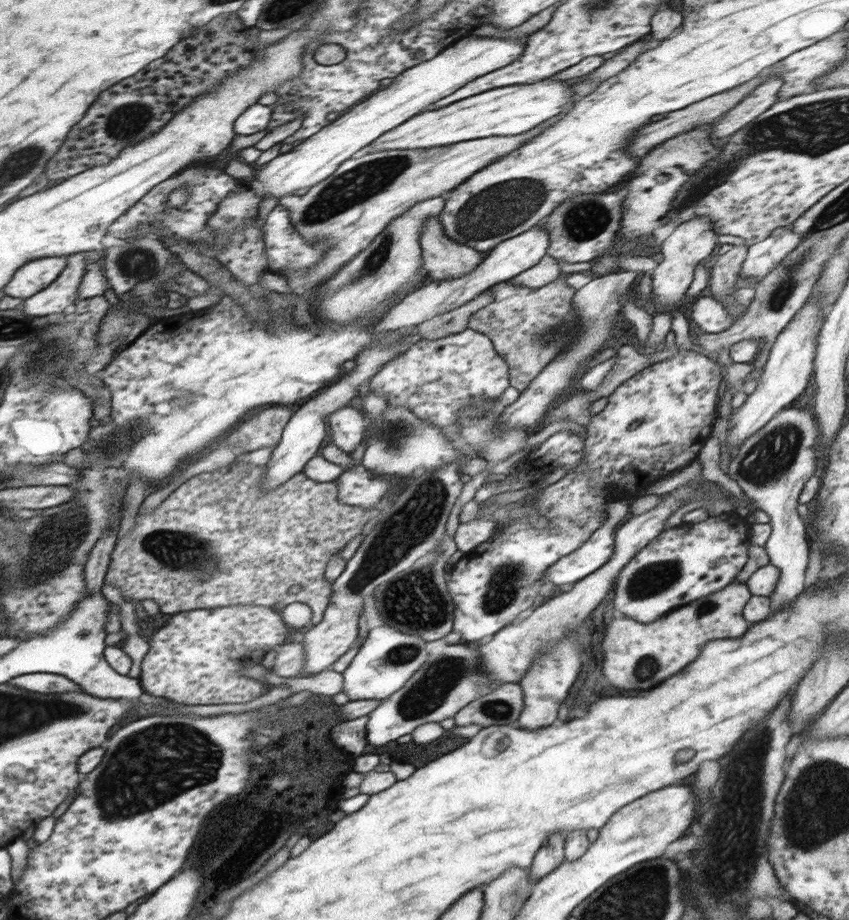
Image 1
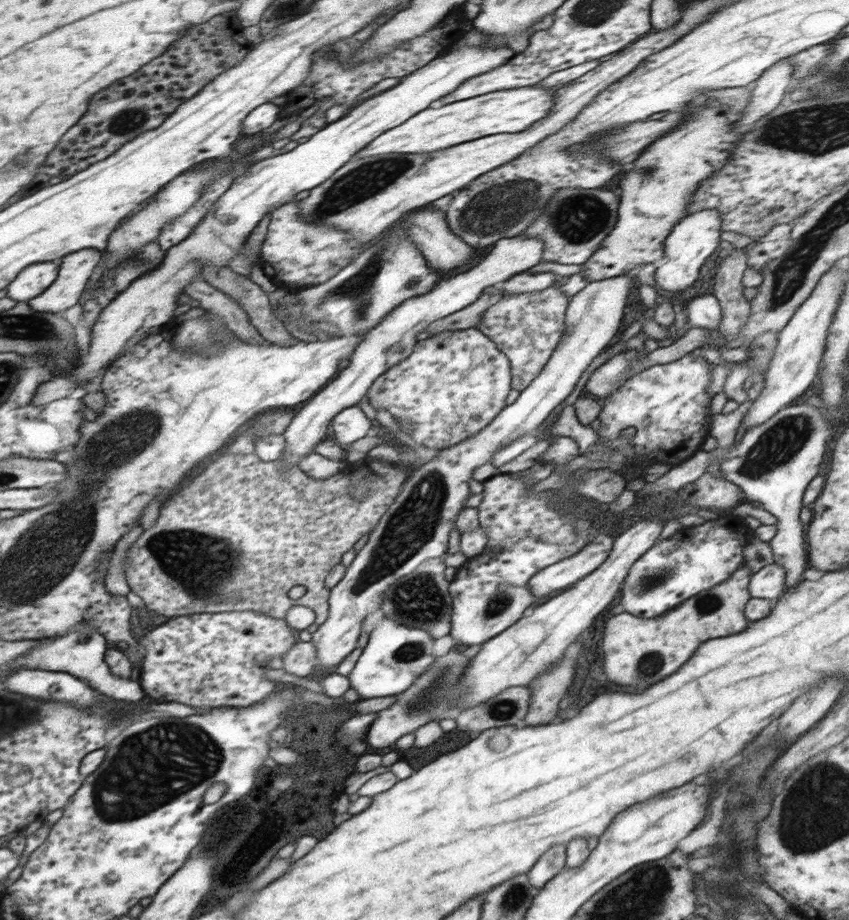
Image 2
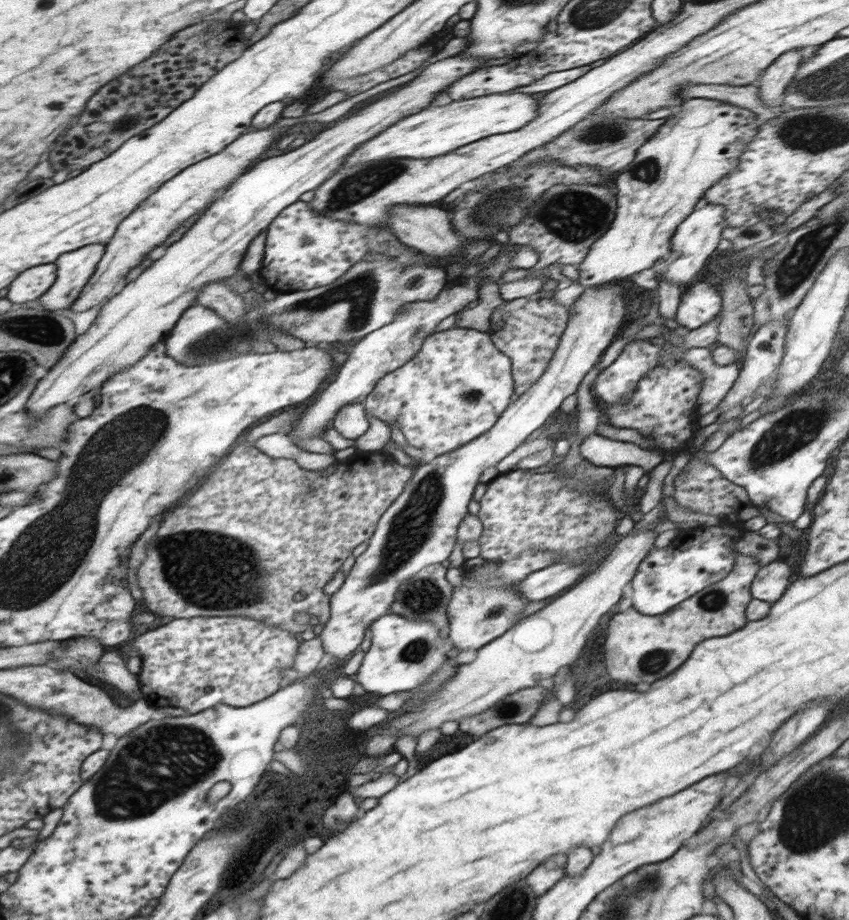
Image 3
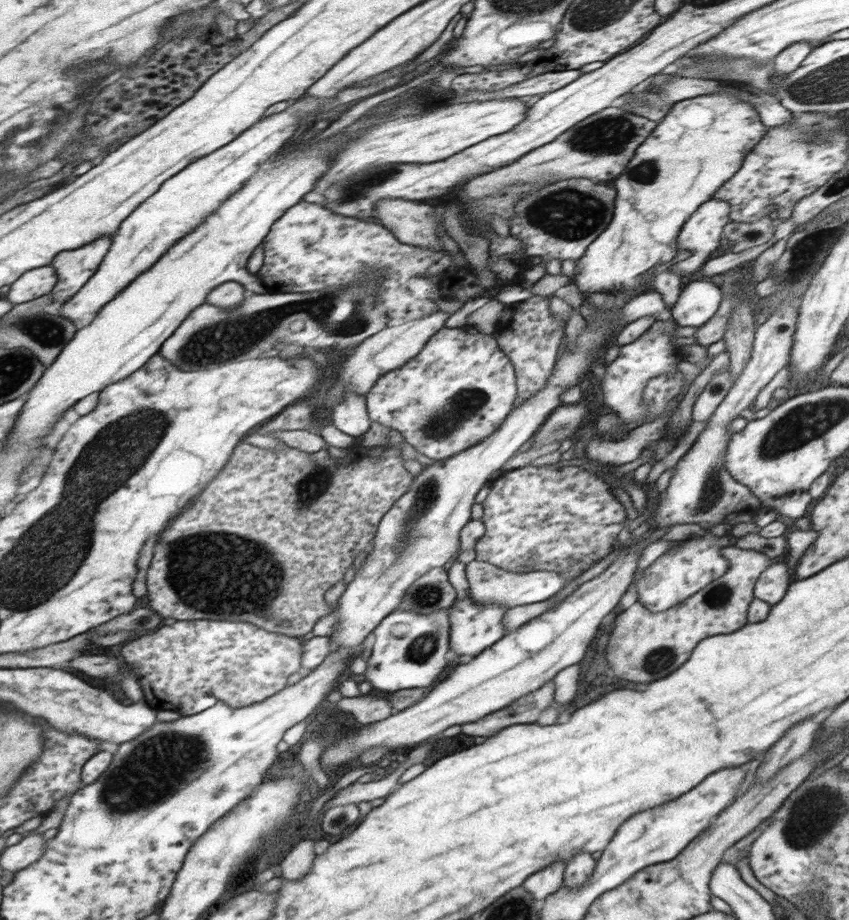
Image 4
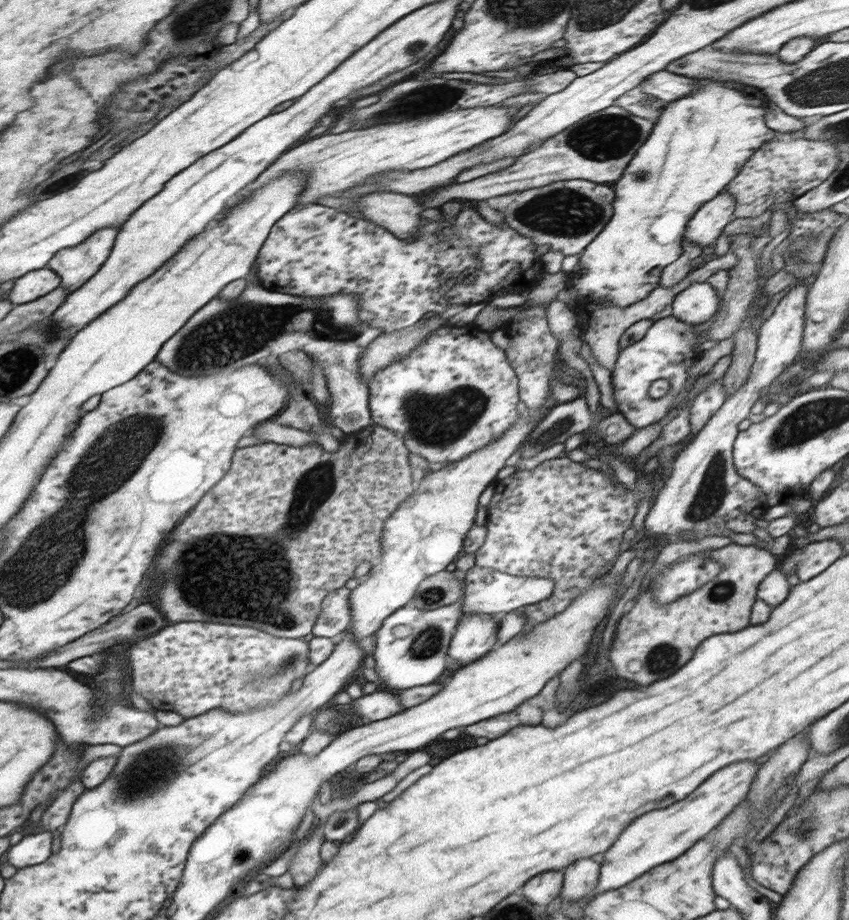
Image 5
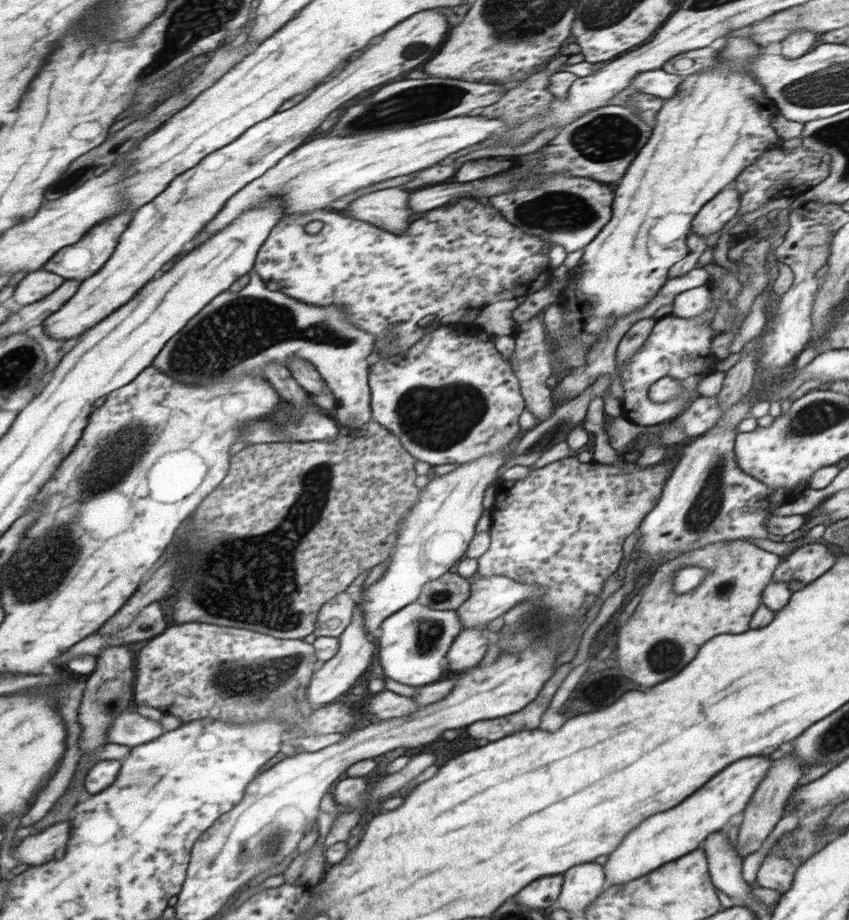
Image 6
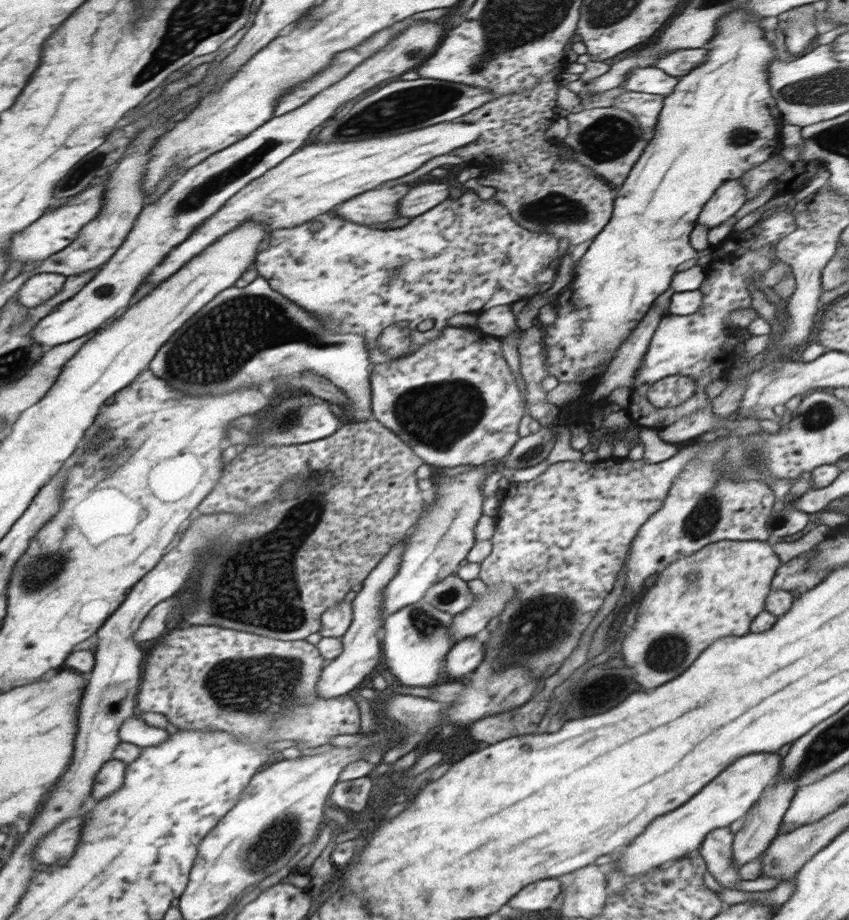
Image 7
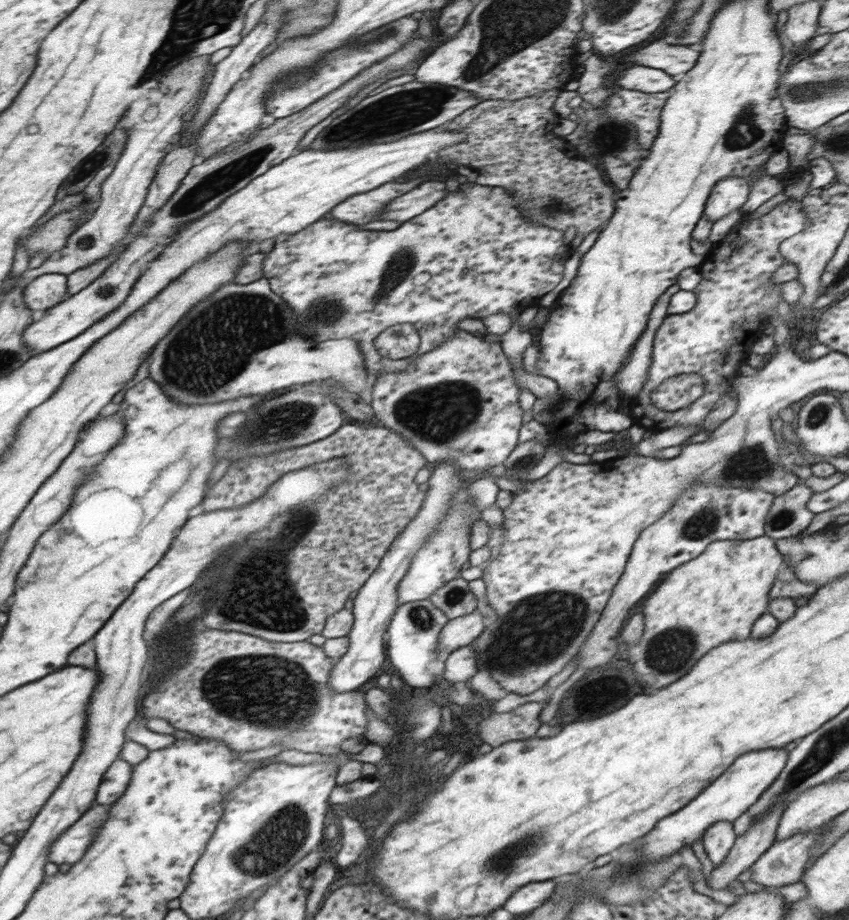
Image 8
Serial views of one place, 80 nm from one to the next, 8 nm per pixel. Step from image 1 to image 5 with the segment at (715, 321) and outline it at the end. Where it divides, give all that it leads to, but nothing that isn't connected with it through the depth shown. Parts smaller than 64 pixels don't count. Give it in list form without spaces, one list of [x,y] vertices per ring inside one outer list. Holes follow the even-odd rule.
[[[698,282],[674,297],[672,315],[691,325],[702,324],[718,310],[719,300],[710,283]]]

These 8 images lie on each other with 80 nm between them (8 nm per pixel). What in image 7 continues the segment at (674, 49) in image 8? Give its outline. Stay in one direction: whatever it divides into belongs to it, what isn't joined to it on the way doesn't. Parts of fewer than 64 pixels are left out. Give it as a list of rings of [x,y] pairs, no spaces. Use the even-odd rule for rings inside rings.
[[[703,48],[666,52],[654,63],[654,67],[663,70],[670,76],[681,78],[693,68],[698,68],[704,62],[706,54],[708,51]]]

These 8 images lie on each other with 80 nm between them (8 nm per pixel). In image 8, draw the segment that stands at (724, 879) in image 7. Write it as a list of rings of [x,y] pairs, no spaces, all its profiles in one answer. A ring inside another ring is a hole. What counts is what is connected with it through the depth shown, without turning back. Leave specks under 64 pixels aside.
[[[718,821],[711,824],[710,828],[703,834],[702,839],[708,858],[713,862],[713,866],[717,867],[724,858],[727,858],[727,854],[737,837],[731,822]]]

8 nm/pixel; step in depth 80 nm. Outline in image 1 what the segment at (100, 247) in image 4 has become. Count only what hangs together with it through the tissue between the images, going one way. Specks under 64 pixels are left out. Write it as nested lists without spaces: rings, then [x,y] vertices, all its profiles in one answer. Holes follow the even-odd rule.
[[[84,253],[68,255],[67,265],[52,284],[34,296],[23,299],[24,312],[31,317],[45,317],[64,312],[70,304],[75,304],[88,263]]]

